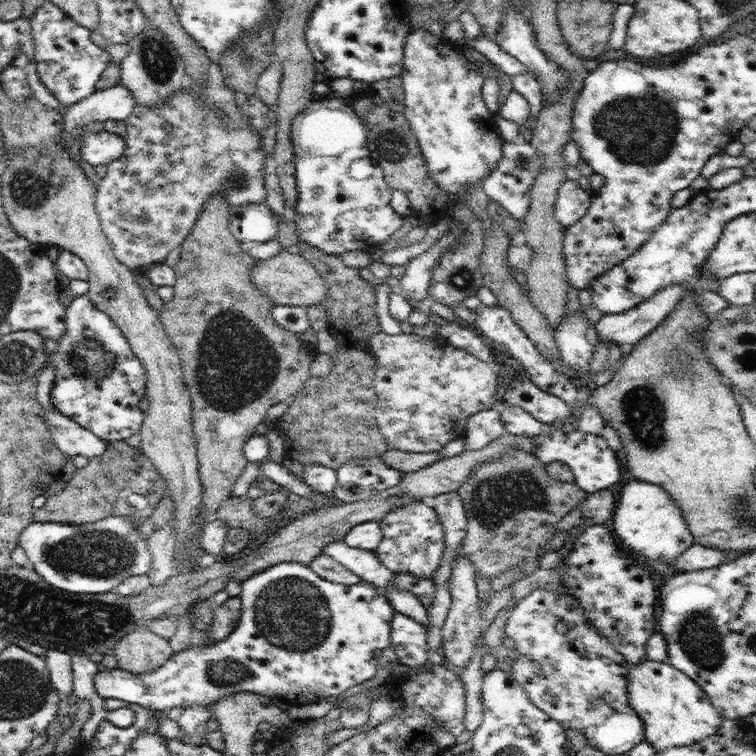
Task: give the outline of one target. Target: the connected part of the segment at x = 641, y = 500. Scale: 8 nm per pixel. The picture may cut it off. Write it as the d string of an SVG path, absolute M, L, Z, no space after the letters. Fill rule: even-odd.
M632 481L623 487L609 524L614 534L617 534L627 547L650 561L658 560L670 565L674 558L690 549L694 543L678 503L674 503L674 499L664 487L646 481Z

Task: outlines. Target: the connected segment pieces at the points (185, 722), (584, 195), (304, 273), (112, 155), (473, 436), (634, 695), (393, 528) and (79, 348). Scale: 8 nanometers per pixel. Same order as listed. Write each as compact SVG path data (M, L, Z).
M190 706L184 709L177 720L182 730L182 742L190 744L191 747L205 746L205 734L207 733L207 722L215 712L210 706Z
M566 179L557 192L554 217L562 226L575 224L590 209L592 197L578 181Z
M283 249L272 258L256 261L252 268L252 280L276 305L309 307L319 304L328 292L326 281L320 273L294 249Z
M100 130L100 132L86 132L81 147L81 158L93 167L98 164L110 164L113 160L120 158L126 151L125 139Z
M490 408L477 412L468 418L466 430L461 437L464 440L464 452L480 450L507 433L500 411Z
M646 659L632 665L628 674L628 701L644 722L646 741L656 751L698 743L718 731L722 723L721 713L714 708L710 698L694 680L670 663Z
M415 499L390 510L379 523L382 527L382 540L374 550L379 560L390 571L411 574L417 578L432 578L441 564L446 545L444 528L438 520L435 508Z
M75 296L66 311L66 332L59 340L58 351L50 354L48 360L48 366L55 366L55 379L50 394L53 406L102 440L121 441L140 433L145 414L138 402L145 395L148 381L141 360L132 353L130 344L118 325L87 296Z

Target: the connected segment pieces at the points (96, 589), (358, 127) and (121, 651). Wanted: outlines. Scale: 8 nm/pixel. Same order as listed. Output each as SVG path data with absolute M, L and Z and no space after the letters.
M108 516L92 524L62 524L36 522L29 524L20 534L19 545L38 575L51 586L78 594L99 594L118 587L126 578L149 575L153 561L148 551L148 538L142 538L138 527L126 516Z
M332 94L316 97L295 117L291 140L295 153L298 199L293 213L287 212L287 215L296 225L302 242L338 256L348 250L372 253L379 250L404 223L405 218L394 212L390 206L392 189L384 180L382 167L371 156L368 134L368 128L353 108L346 104L344 98Z
M139 628L134 633L124 636L113 649L117 667L132 674L144 674L158 670L172 655L168 639L153 634L150 628Z

